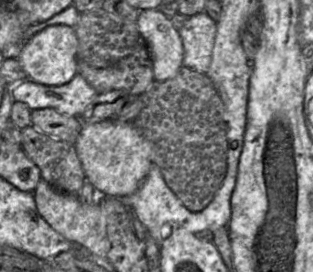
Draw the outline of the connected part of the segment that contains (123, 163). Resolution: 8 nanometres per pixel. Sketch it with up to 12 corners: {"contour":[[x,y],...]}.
{"contour":[[83,122],[74,143],[87,182],[124,197],[152,146],[133,122]]}

